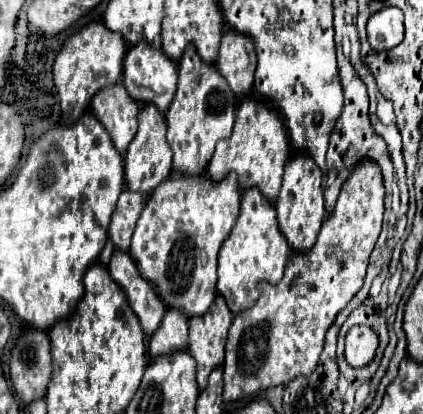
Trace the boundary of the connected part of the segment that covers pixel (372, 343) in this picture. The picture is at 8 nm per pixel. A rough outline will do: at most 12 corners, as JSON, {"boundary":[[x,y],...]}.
{"boundary":[[354,325],[346,337],[352,367],[368,365],[378,335],[368,325]]}

